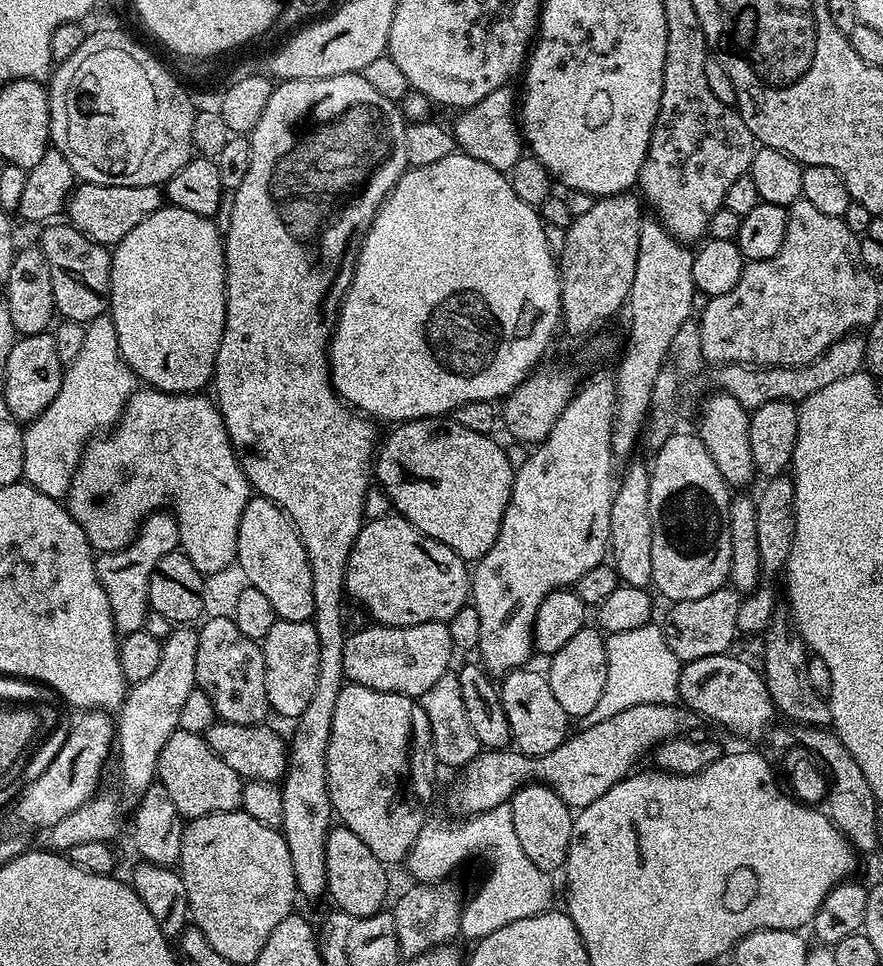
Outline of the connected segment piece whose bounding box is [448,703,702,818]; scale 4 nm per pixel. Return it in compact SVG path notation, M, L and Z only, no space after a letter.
M679 703L674 704L643 704L642 706L630 706L630 710L622 710L622 714L614 714L614 718L606 718L606 722L598 722L589 728L580 728L573 731L567 740L558 746L558 750L550 750L550 754L545 756L524 756L515 750L484 750L470 763L462 768L459 773L460 781L452 788L448 800L452 803L453 813L467 818L475 816L477 812L485 812L499 804L506 804L511 801L512 796L520 788L529 782L547 784L566 802L568 807L579 810L590 806L590 802L598 802L610 786L614 786L618 781L624 779L637 767L636 764L644 755L651 753L657 746L683 737L691 728L696 728L702 724L701 717L694 712L689 712L687 708Z

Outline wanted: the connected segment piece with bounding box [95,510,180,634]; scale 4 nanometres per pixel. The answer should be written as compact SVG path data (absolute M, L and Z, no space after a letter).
M171 511L153 512L144 520L135 540L131 540L117 552L101 552L95 557L96 573L110 598L110 610L116 623L117 633L127 634L143 629L144 620L150 611L148 606L148 576L154 574L154 566L166 558L166 554L177 551L180 531L176 517Z

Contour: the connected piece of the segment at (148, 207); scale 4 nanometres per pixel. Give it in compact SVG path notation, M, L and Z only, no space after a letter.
M77 183L72 189L72 195L69 196L66 205L67 219L82 234L89 236L94 242L105 246L115 246L119 240L126 238L142 218L154 214L162 207L162 192L157 186L102 186L101 184Z

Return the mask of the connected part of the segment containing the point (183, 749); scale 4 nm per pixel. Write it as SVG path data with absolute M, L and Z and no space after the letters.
M177 728L174 734L170 734L166 746L162 746L156 775L180 816L188 820L197 820L207 812L234 812L240 808L245 781L237 772L230 770L214 750L210 750L201 733Z

